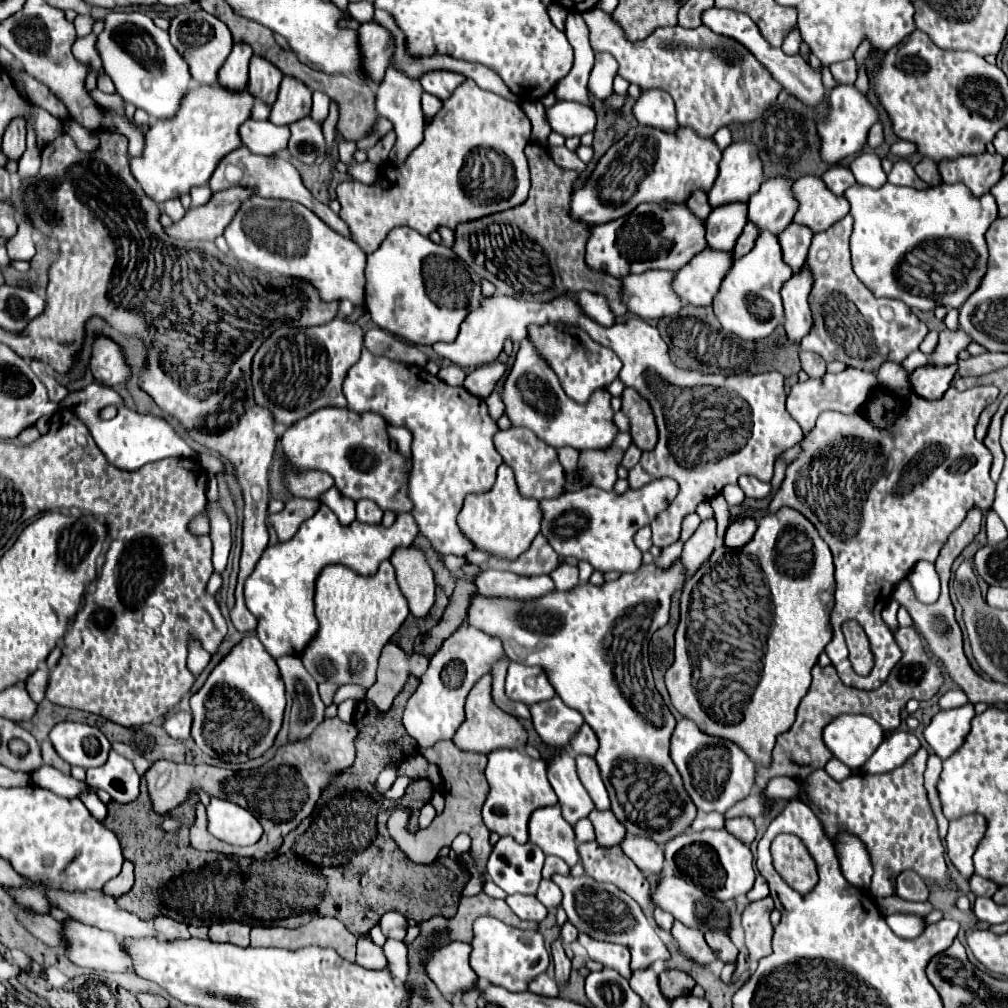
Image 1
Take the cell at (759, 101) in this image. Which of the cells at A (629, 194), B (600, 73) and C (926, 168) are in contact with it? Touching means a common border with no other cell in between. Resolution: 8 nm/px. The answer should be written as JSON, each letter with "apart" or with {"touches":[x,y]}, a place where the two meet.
{"A":{"touches":[695,131]},"B":{"touches":[612,56]},"C":"apart"}

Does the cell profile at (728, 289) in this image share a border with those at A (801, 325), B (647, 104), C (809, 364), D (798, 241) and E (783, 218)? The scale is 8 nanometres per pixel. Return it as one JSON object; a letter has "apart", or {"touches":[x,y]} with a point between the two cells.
{"A":{"touches":[782,299]},"B":"apart","C":"apart","D":{"touches":[782,255]},"E":{"touches":[770,230]}}

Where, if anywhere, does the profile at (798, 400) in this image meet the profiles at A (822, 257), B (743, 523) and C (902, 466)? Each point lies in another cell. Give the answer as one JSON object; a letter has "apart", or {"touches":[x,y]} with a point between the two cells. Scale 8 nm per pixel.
{"A":{"touches":[861,369]},"B":"apart","C":{"touches":[829,410]}}

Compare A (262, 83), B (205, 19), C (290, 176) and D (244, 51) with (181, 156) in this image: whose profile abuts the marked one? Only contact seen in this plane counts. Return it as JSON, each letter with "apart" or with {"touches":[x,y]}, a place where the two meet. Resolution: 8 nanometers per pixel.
{"A":{"touches":[251,92]},"B":{"touches":[205,83]},"C":{"touches":[221,161]},"D":{"touches":[231,87]}}

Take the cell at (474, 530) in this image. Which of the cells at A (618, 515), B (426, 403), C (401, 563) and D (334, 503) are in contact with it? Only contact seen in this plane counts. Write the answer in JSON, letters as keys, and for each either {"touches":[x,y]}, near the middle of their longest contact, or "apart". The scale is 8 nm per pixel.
{"A":{"touches":[542,516]},"B":{"touches":[463,504]},"C":"apart","D":"apart"}

